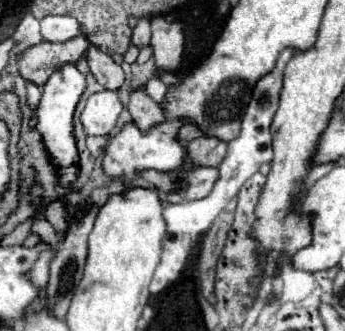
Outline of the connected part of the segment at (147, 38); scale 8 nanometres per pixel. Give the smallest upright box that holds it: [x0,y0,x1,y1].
[131,18,151,48]

